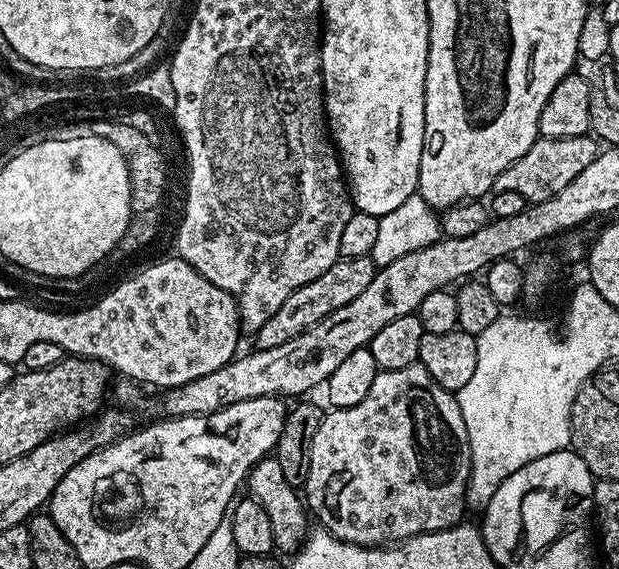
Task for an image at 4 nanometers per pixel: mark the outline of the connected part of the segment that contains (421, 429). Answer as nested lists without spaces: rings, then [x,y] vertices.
[[[418,361],[407,365],[407,369],[391,369],[390,371],[378,370],[371,390],[367,397],[359,401],[359,405],[350,407],[334,407],[326,410],[322,417],[319,429],[307,446],[307,479],[303,486],[303,499],[311,512],[312,518],[317,519],[322,528],[334,535],[336,539],[342,539],[344,543],[354,543],[360,547],[384,547],[402,543],[404,539],[410,539],[416,535],[426,535],[442,531],[448,527],[456,527],[466,518],[465,486],[471,473],[471,449],[467,437],[467,425],[463,425],[463,413],[459,413],[459,405],[454,392],[443,389],[427,373],[427,369]]]

